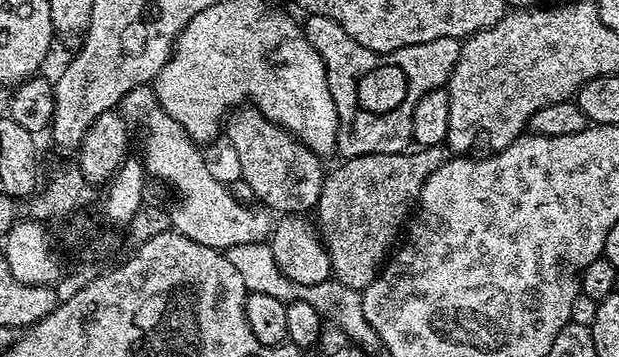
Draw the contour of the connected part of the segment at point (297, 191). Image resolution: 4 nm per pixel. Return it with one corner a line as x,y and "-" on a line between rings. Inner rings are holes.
239,106
229,113
224,120
224,136
230,139
230,148
234,151
234,156
238,159
238,168
240,171
240,179
248,183
254,191
253,199
255,201
263,200
261,202
267,209
273,210
278,214
306,214
310,211
317,209
318,199
320,198
320,190
322,189
322,182
324,179
324,167
322,168
323,161
315,154
308,146
304,146
291,132
285,132
278,124
273,124
267,116
258,108
253,106

